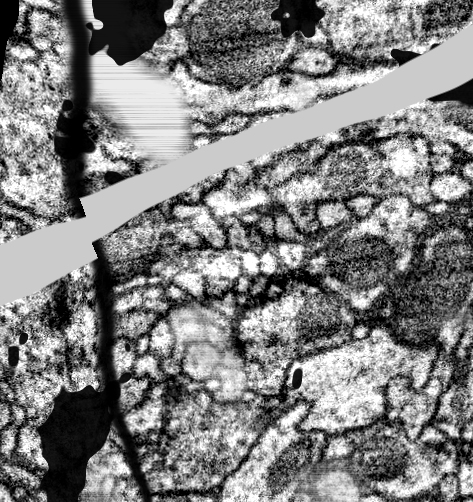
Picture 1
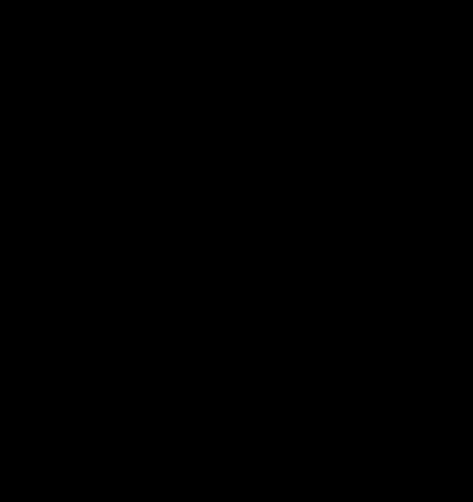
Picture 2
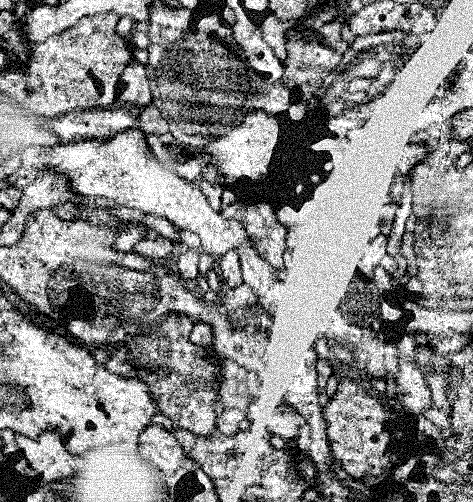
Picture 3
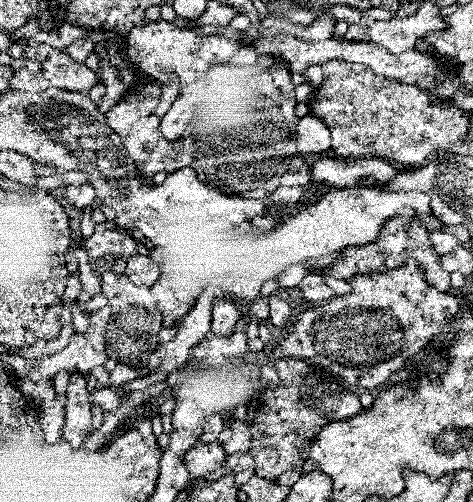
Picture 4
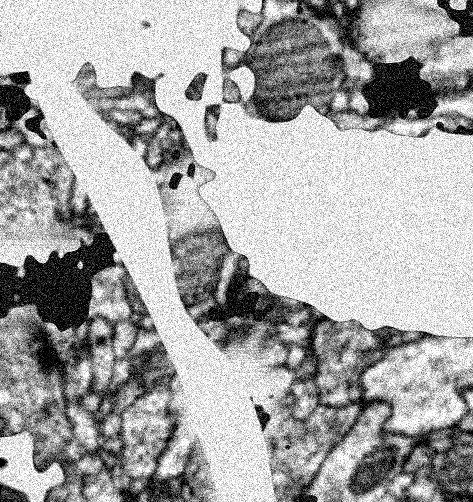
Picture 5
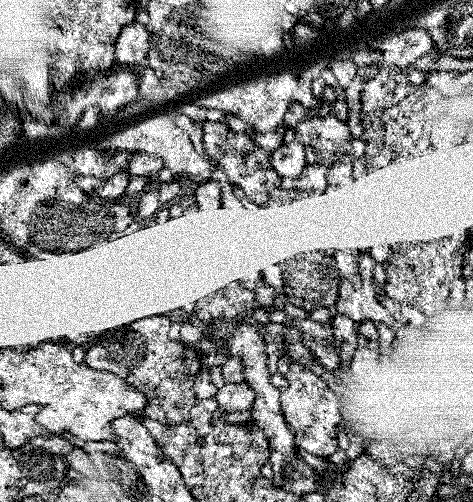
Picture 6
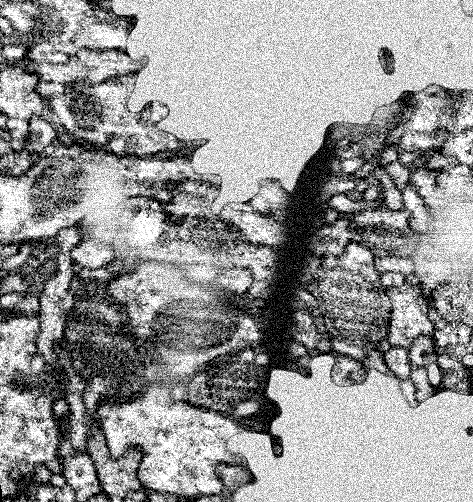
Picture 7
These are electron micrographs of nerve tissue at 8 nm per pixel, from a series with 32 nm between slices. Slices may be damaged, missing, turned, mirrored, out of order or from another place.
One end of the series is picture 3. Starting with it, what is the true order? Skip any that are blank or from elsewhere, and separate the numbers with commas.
3, 4, 6, 5, 7, 1

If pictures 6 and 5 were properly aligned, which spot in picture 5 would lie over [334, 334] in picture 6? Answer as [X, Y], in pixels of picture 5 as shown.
[133, 341]

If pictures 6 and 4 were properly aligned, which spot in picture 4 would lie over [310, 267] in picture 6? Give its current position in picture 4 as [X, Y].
[131, 327]

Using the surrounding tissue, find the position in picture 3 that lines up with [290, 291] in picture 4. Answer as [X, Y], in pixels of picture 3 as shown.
[175, 248]

